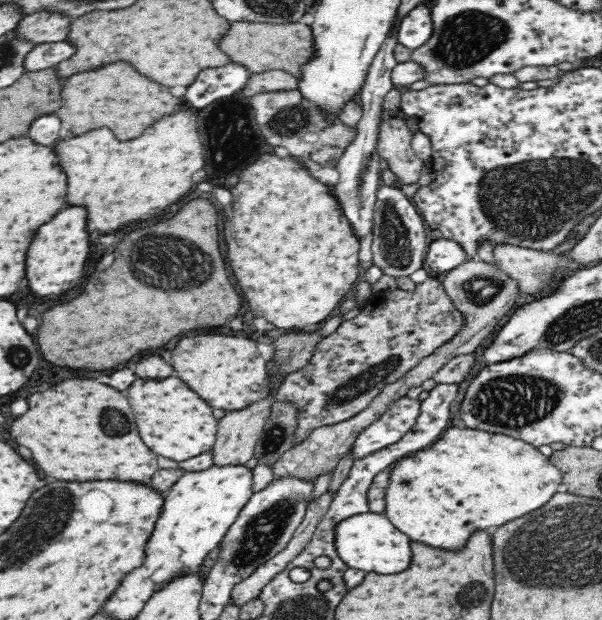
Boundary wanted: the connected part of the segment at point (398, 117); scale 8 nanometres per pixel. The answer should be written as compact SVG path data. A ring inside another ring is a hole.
M381 108L376 152L402 184L413 184L418 182L424 163L413 151L414 134L406 121L407 116L401 108Z

